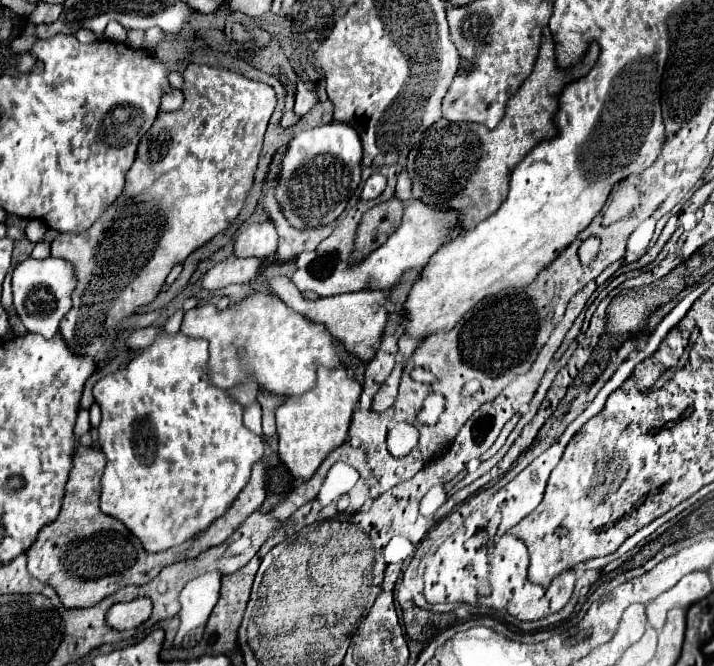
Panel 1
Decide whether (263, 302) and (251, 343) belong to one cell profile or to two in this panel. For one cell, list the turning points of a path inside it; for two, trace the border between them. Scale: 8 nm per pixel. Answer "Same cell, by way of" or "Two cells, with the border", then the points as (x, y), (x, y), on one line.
Same cell, by way of (259, 322)

